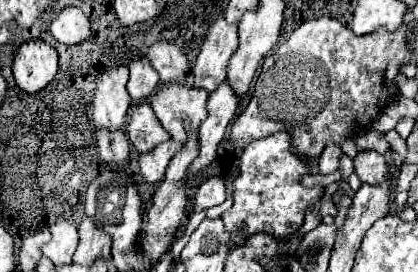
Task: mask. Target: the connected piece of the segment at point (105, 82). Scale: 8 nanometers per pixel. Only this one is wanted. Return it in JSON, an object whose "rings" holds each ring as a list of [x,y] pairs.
{"rings":[[[120,65],[116,69],[104,71],[96,77],[94,89],[94,123],[106,129],[122,129],[128,109],[130,97],[126,91],[128,83],[128,67]]]}

